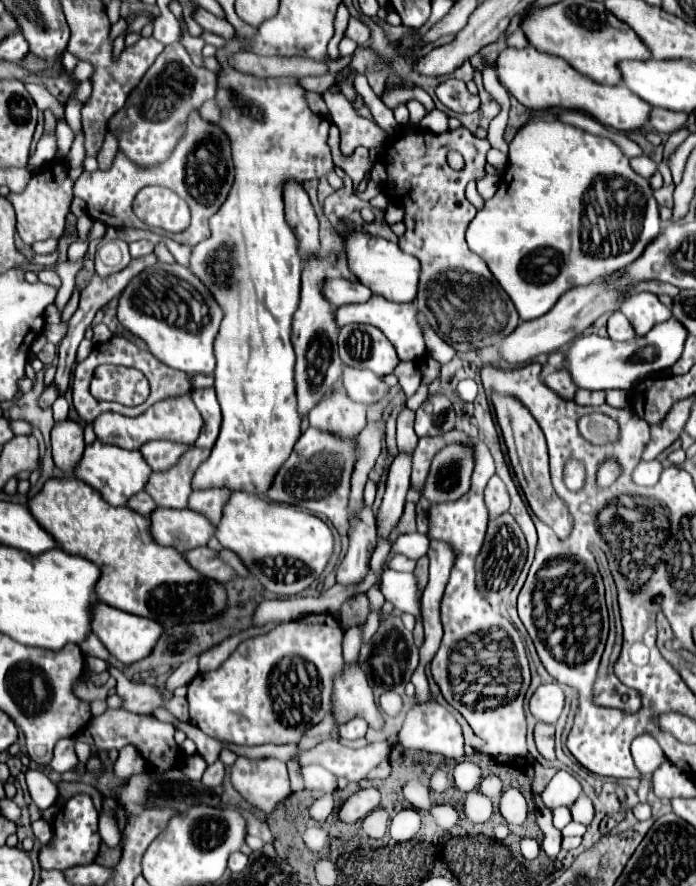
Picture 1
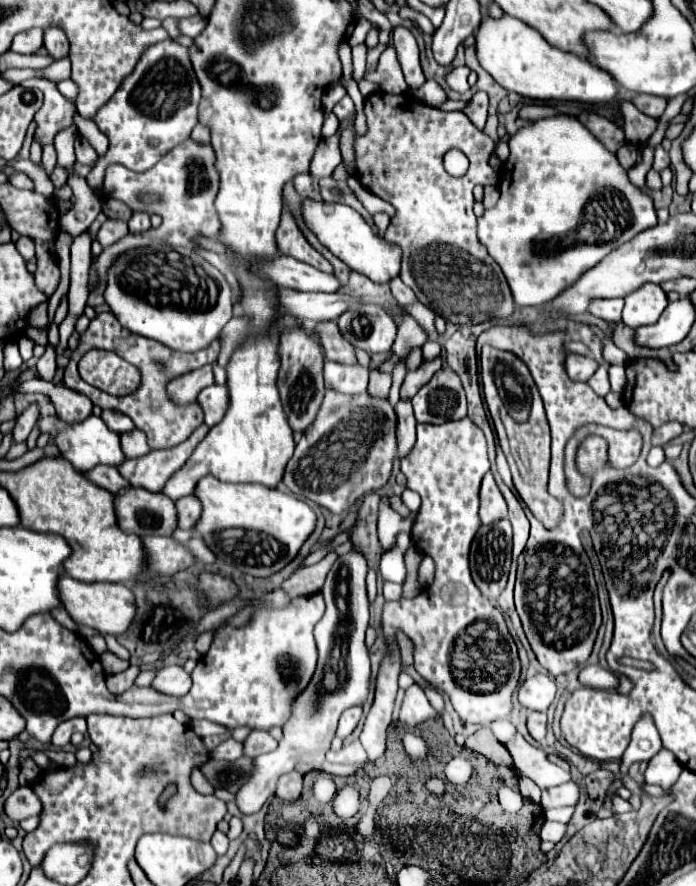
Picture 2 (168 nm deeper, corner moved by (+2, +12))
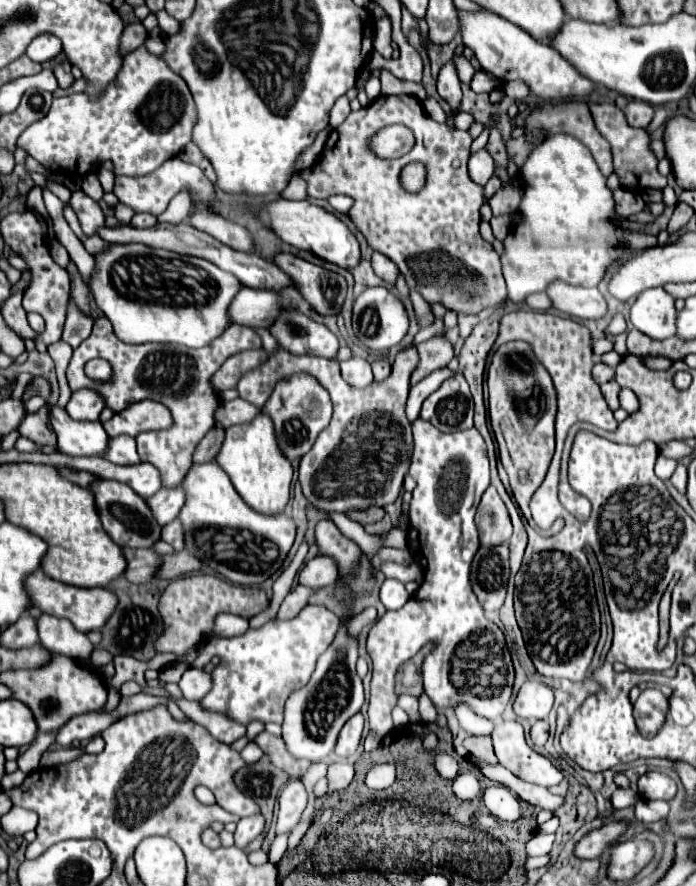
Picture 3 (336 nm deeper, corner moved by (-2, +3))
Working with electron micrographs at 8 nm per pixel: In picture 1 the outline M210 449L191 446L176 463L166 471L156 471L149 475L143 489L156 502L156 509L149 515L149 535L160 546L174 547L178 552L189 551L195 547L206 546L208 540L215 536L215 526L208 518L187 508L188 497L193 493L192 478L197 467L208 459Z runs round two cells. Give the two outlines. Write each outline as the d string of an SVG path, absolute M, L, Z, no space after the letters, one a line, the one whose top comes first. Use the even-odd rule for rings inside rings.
M192 445L172 467L149 475L143 491L152 497L158 507L187 508L188 497L193 493L191 483L194 472L210 453L210 449Z
M156 506L147 518L151 539L160 546L174 547L178 552L206 546L215 536L215 526L210 520L188 508Z

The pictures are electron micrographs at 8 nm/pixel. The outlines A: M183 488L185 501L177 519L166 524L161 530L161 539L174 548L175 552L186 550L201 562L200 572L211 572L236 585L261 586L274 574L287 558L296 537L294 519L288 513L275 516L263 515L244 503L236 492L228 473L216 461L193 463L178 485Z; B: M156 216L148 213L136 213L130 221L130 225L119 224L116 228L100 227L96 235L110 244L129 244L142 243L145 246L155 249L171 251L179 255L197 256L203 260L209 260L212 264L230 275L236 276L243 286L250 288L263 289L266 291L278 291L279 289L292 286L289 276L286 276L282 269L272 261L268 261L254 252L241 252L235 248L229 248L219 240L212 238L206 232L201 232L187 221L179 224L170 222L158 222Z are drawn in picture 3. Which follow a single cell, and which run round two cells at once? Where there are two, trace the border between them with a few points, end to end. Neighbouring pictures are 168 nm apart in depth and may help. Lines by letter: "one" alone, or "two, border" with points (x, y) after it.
A: two, border (177, 518), (184, 531), (185, 549)
B: two, border (158, 222), (151, 227), (143, 228), (130, 225)

